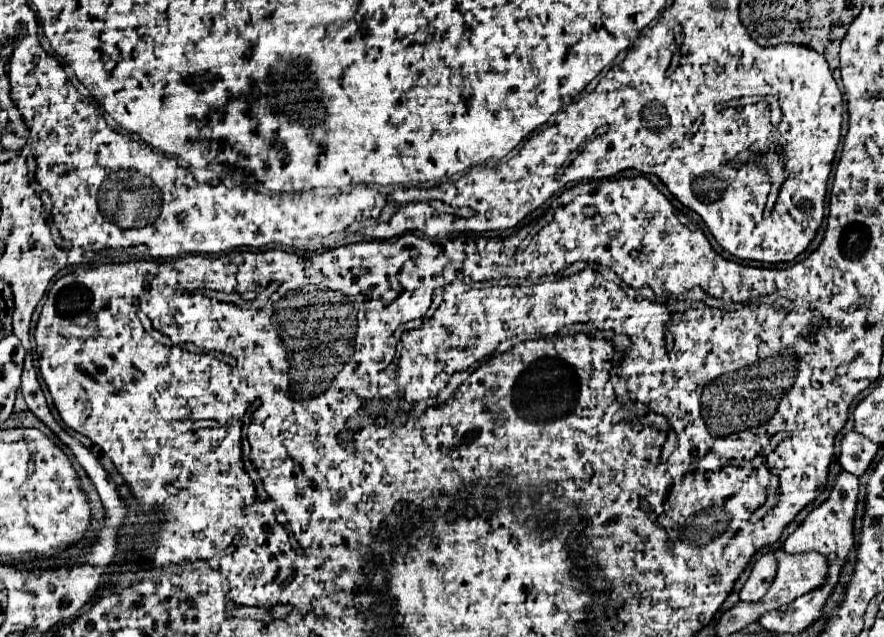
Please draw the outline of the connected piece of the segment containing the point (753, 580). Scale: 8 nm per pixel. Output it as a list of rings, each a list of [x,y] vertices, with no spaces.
[[[770,552],[762,554],[750,572],[750,578],[740,590],[740,600],[748,600],[748,602],[760,600],[772,583],[776,570],[777,562],[774,554]]]

